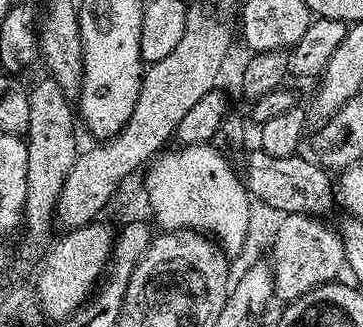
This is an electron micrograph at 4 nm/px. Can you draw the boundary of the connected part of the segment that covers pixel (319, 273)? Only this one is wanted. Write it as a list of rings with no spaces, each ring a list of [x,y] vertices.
[[[292,212],[281,217],[278,229],[274,232],[274,260],[272,259],[272,271],[274,274],[274,296],[289,302],[300,298],[308,290],[312,290],[318,284],[328,284],[339,279],[338,271],[346,268],[346,255],[342,245],[341,235],[334,232],[326,224],[321,224],[321,219],[305,216],[299,212]]]

